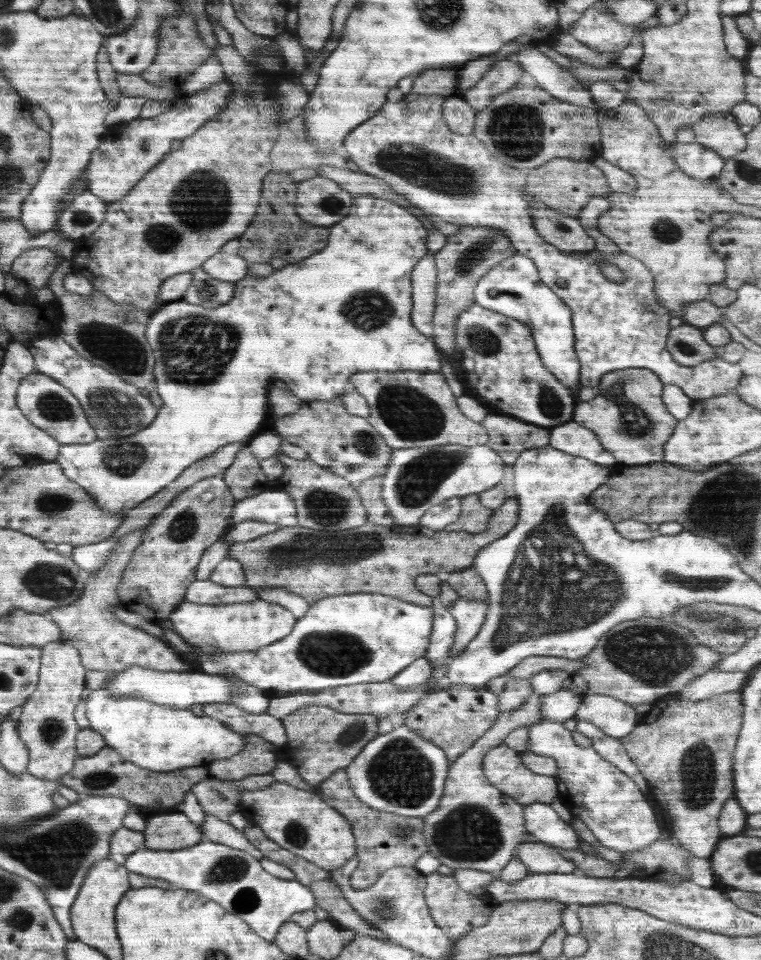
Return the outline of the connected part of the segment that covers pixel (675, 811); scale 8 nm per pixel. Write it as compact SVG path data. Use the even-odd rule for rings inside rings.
M740 691L718 694L700 702L688 702L673 697L653 703L658 716L641 719L632 732L620 739L625 751L638 771L646 778L651 798L664 814L665 824L672 838L696 858L707 859L722 839L719 816L724 803L735 794L733 782L733 754L743 721Z

